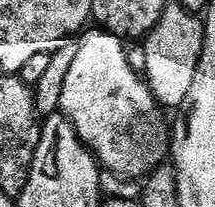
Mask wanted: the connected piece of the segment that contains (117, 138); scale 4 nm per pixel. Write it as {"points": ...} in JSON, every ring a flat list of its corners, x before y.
{"points":[[105,29,93,30,87,30,77,40,76,57,72,57,72,65,64,77,61,114,66,114,63,116,74,126,78,138,93,151,105,170,107,167,112,174,123,175,126,181,145,180,167,162,172,151,172,127,166,124,167,112,150,92,149,83,131,63,127,44]]}

